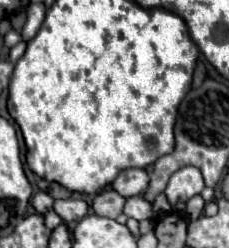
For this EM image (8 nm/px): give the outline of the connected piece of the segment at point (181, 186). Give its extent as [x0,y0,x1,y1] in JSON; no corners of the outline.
[165,166,205,204]

